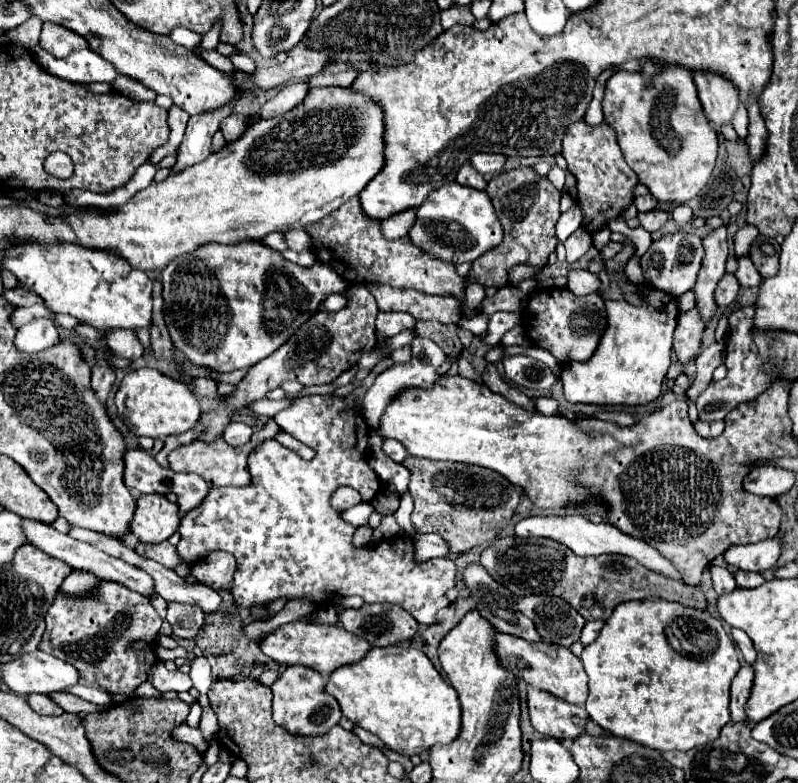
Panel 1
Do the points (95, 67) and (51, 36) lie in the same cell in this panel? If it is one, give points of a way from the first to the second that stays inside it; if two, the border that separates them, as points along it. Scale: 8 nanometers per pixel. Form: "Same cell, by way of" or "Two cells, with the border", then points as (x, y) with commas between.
Two cells, with the border (38, 44), (56, 58), (65, 58), (73, 51), (88, 48)

